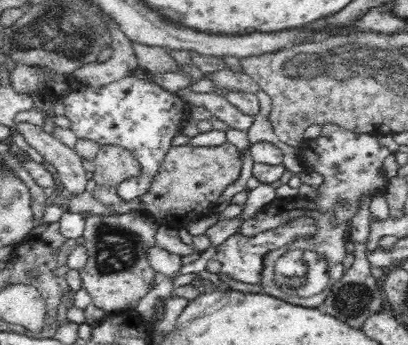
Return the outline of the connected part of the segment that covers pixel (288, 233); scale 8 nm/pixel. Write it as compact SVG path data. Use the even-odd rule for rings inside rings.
M301 217L292 222L291 225L283 225L282 227L266 230L253 236L245 236L240 232L235 233L216 248L216 255L213 259L219 260L221 263L221 273L226 277L245 284L259 285L261 284L261 277L263 277L265 256L271 254L271 251L288 245L293 238L302 235L314 236L313 233L316 226L313 222L312 218Z

